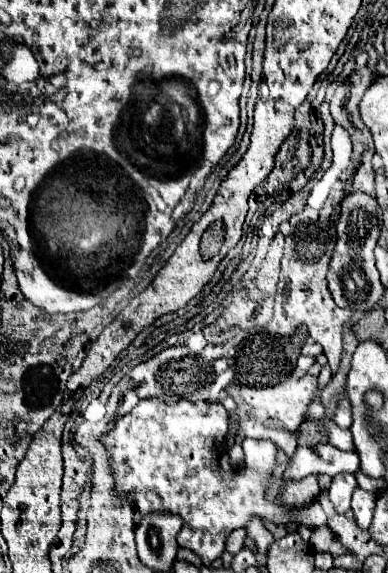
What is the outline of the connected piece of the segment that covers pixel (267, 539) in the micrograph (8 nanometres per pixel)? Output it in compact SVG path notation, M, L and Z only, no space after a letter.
M252 519L250 523L248 523L248 537L252 537L254 541L256 541L256 547L258 547L258 553L266 553L266 549L268 549L268 545L272 543L272 533L262 525L262 521L258 521L258 519Z

